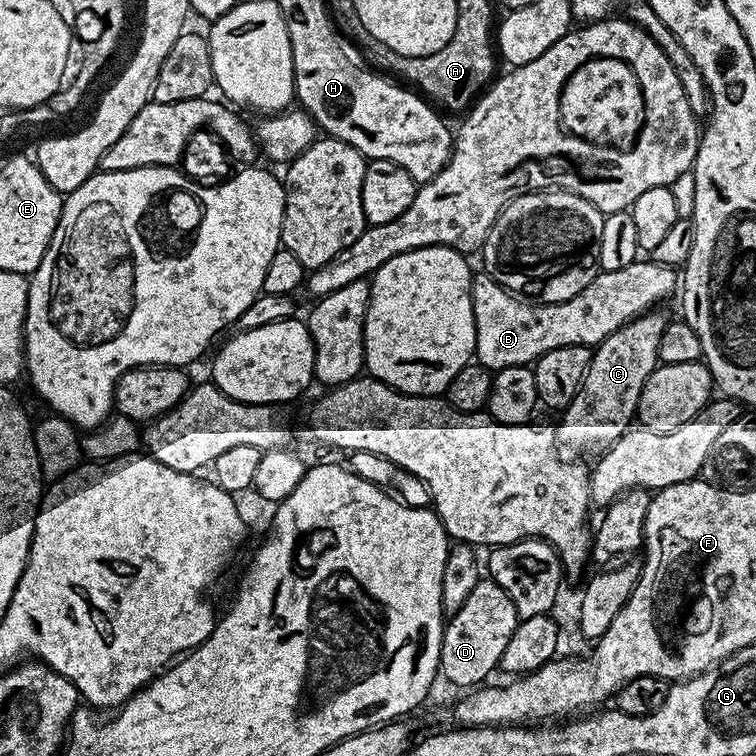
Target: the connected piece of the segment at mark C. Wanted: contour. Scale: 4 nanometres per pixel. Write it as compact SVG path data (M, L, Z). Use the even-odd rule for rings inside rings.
M656 314L637 316L607 336L601 344L595 345L582 386L568 407L563 409L564 421L558 424L561 441L565 440L580 452L603 454L623 432L628 431L636 416L642 386L660 359L658 342L666 320L652 315Z

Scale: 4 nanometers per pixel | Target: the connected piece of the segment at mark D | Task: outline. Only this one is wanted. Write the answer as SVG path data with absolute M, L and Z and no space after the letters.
M481 578L478 586L470 593L470 598L462 605L462 610L447 621L440 647L440 672L456 688L468 690L480 686L492 671L500 668L502 650L506 650L506 642L510 642L510 634L514 634L517 622L514 602L495 584L491 578Z

